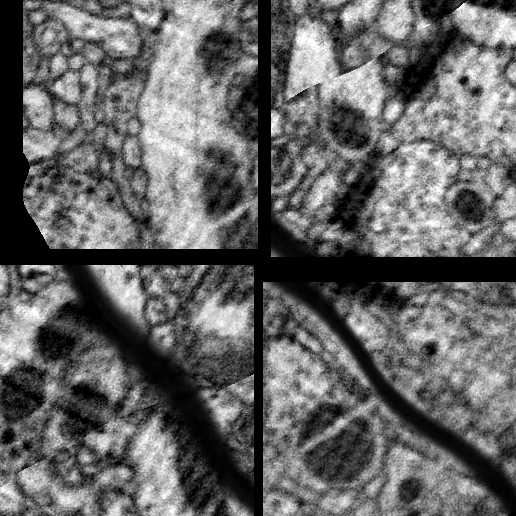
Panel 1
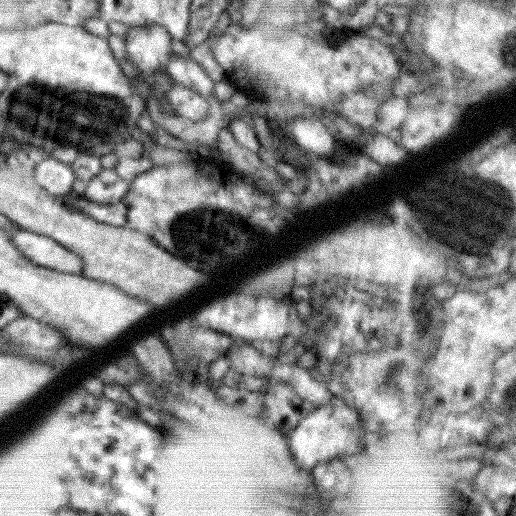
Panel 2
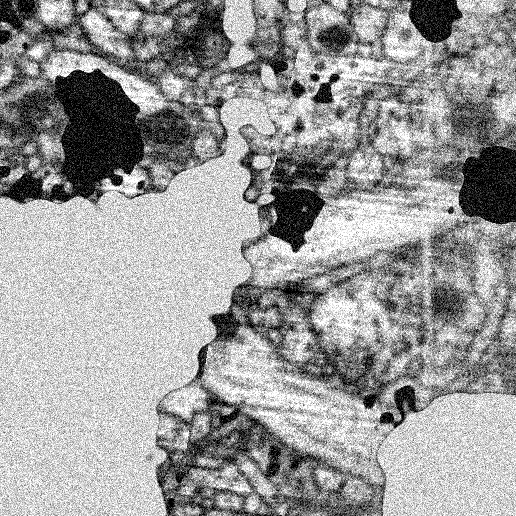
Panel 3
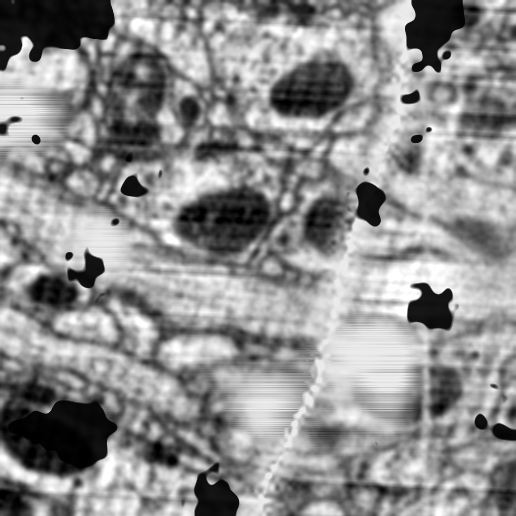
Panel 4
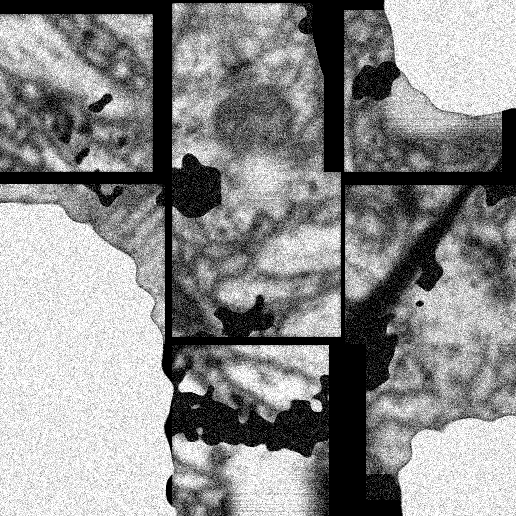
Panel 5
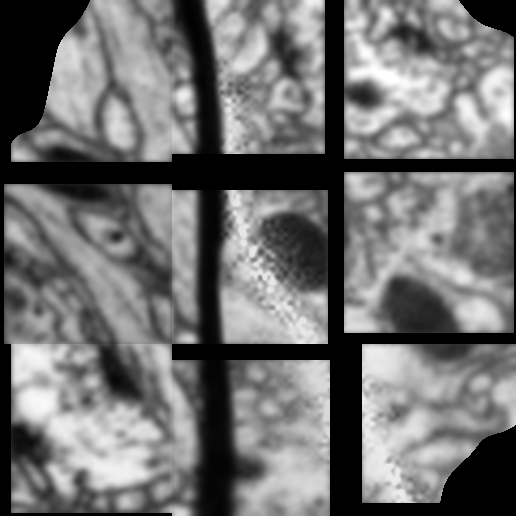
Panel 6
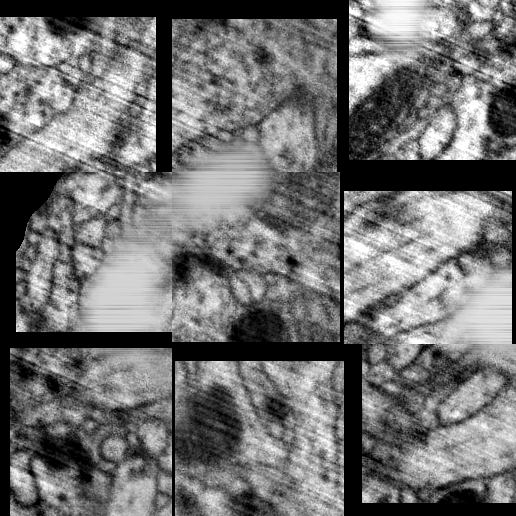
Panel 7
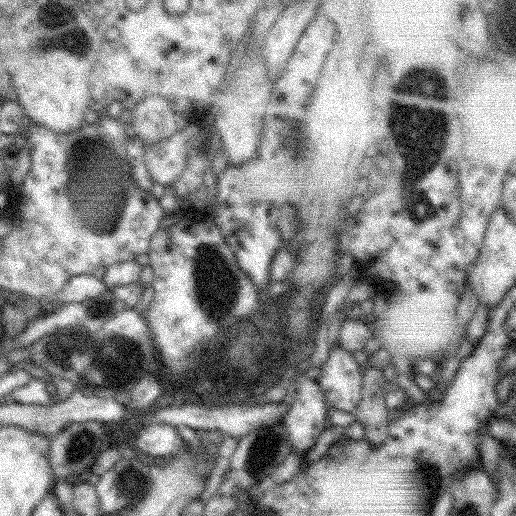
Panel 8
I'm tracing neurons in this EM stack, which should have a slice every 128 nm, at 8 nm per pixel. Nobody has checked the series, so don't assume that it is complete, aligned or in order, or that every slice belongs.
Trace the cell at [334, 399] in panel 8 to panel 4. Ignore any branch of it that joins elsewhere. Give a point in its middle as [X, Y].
[197, 353]

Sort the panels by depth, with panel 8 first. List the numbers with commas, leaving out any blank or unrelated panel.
8, 4, 6, 2, 7, 5, 3, 1

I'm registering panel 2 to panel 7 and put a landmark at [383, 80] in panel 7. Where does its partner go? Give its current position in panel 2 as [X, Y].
[123, 97]

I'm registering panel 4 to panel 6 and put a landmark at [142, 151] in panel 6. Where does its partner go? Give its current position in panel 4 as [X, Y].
[50, 254]

